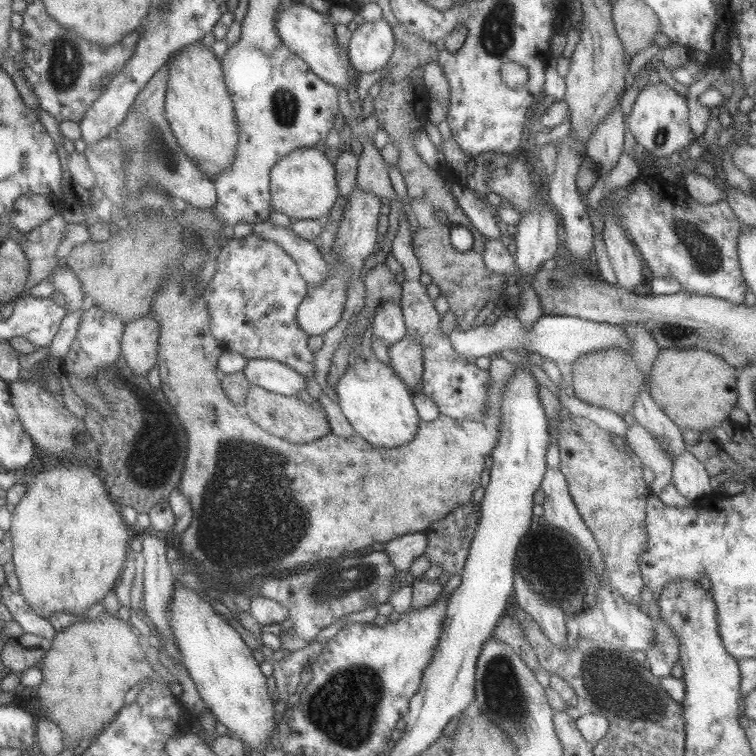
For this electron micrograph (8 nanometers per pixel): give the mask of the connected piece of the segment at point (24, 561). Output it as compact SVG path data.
M59 460L59 465L53 465L43 469L28 483L23 498L14 506L14 509L10 511L12 519L10 520L10 532L12 538L12 562L14 566L14 573L19 583L18 593L23 597L29 609L39 617L48 618L53 612L62 612L67 615L83 616L85 612L92 604L101 602L101 599L112 591L115 586L115 580L126 564L126 559L130 554L128 548L128 542L130 537L133 536L131 528L125 523L120 513L120 507L110 498L108 491L95 472L86 464L81 464L72 461Z

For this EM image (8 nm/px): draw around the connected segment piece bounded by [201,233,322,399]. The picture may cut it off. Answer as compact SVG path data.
M248 234L244 238L231 238L215 256L215 273L202 290L209 315L210 333L220 342L223 350L233 351L246 359L269 359L280 362L309 380L307 392L317 399L322 391L314 382L313 355L307 346L308 336L297 326L297 305L307 294L307 283L301 279L295 262L272 240Z

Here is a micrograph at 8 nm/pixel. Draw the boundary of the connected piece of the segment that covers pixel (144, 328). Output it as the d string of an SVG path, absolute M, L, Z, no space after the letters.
M150 312L124 324L120 352L127 368L137 376L146 376L156 364L158 328Z

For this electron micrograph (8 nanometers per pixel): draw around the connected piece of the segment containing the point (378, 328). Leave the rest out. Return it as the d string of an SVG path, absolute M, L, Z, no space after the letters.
M383 301L372 314L372 334L386 345L392 345L405 336L405 325L400 306L394 301Z

